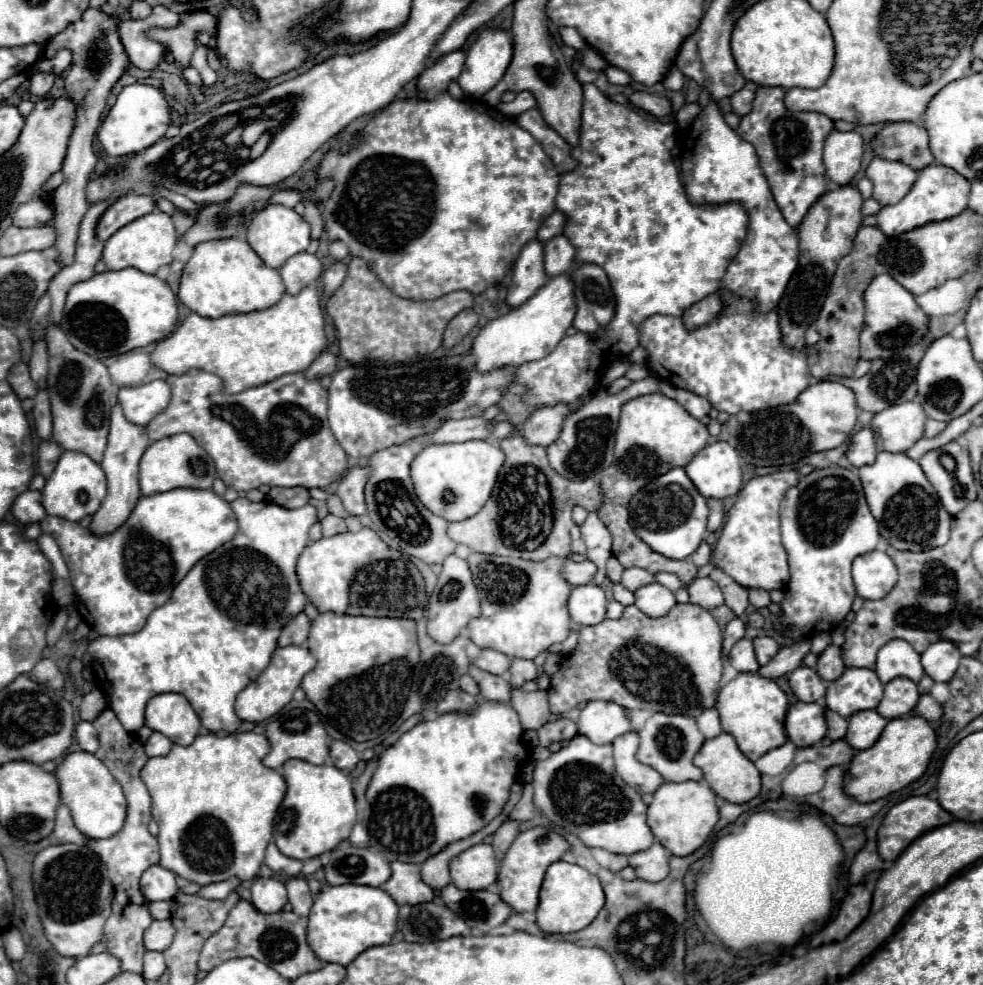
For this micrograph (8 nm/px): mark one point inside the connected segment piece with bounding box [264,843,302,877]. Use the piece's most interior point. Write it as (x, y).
(275, 860)

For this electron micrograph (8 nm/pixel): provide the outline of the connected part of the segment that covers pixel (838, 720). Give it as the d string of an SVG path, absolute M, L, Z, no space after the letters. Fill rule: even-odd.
M826 709L826 725L828 725L828 737L832 741L836 739L844 739L846 729L848 729L848 721L844 717L840 717L838 713Z

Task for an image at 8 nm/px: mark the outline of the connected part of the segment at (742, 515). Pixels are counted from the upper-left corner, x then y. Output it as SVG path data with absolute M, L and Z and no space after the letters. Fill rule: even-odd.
M796 469L750 479L740 489L736 503L728 511L726 523L712 551L710 563L728 573L738 585L746 589L764 589L764 591L784 589L790 579L790 569L788 569L788 553L780 543L778 509L784 493L798 481L800 473Z

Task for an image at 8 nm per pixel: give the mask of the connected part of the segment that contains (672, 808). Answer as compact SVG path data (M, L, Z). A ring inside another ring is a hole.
M662 783L654 793L654 801L648 805L648 827L652 829L656 841L660 841L660 845L664 845L672 855L678 857L694 853L708 839L716 823L716 793L706 783Z

